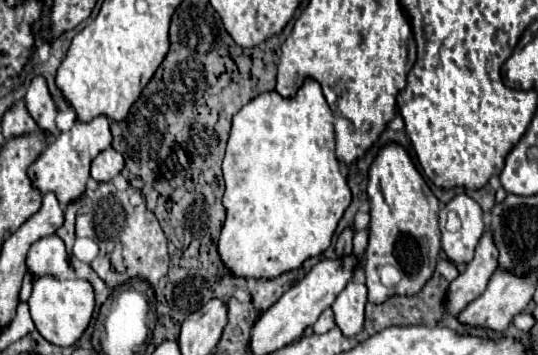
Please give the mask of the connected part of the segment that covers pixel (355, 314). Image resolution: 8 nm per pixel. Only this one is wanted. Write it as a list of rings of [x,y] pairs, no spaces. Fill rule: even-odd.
[[[364,271],[357,272],[347,283],[347,287],[337,295],[337,299],[331,307],[335,313],[335,323],[345,337],[355,337],[363,329],[367,304],[365,281]]]

